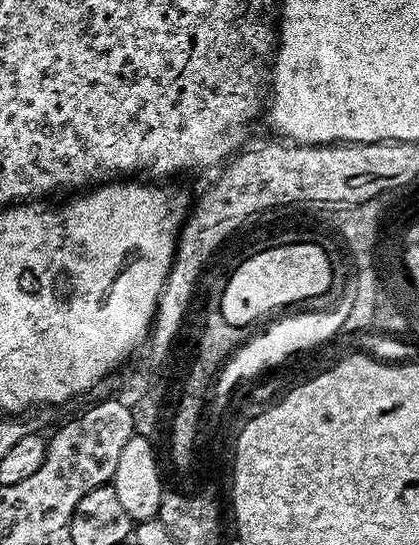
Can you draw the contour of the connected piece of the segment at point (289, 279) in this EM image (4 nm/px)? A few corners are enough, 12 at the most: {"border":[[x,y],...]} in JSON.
{"border":[[318,248],[250,260],[227,289],[234,324],[314,300],[330,288]]}

